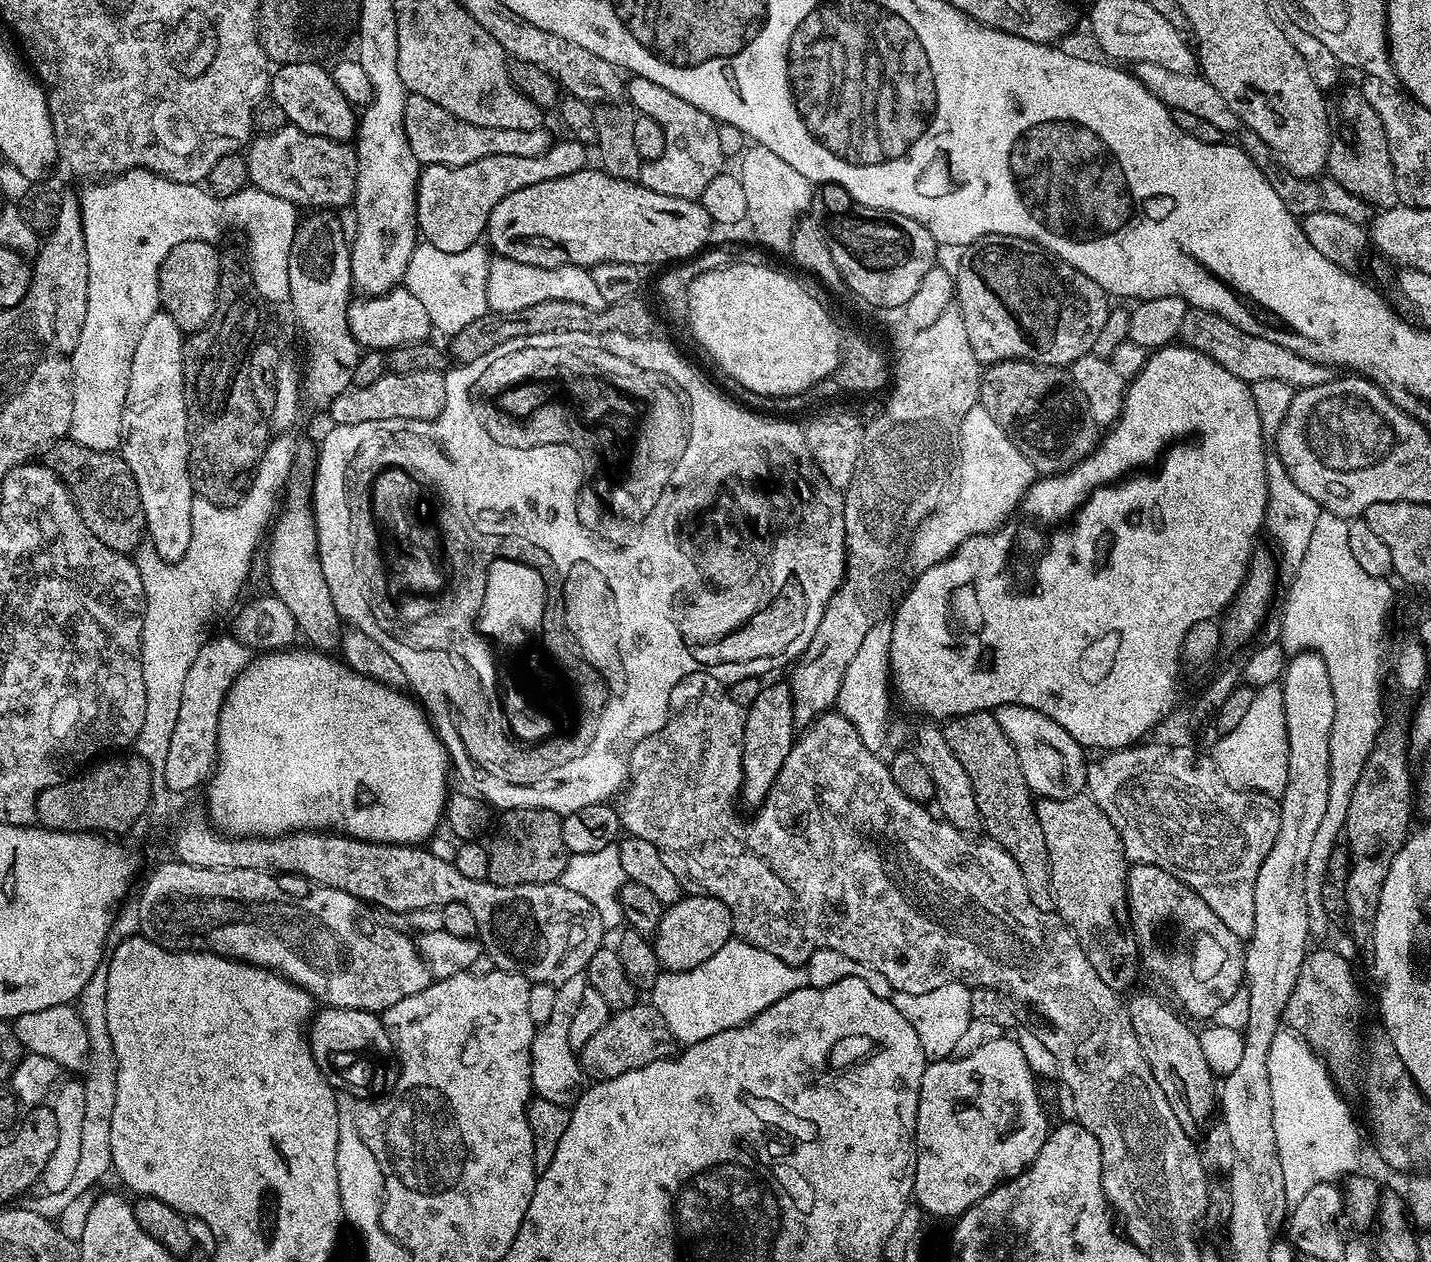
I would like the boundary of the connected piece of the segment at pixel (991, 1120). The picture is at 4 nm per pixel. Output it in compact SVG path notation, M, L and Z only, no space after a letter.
M1012 1038L990 1042L969 1056L933 1060L925 1067L916 1115L914 1200L929 1217L961 1216L1004 1181L1013 1180L1032 1165L1050 1131L1036 1083L1037 1077L1026 1062L1026 1054L1022 1054Z

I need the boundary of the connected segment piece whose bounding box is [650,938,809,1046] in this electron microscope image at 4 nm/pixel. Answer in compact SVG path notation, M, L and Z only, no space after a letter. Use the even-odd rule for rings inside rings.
M733 938L726 942L726 946L722 946L722 950L718 950L718 954L714 954L714 958L706 958L706 962L702 962L702 966L694 966L694 970L661 971L658 982L654 982L652 987L650 1003L658 1010L658 1014L662 1014L666 1026L670 1026L673 1038L681 1045L687 1046L702 1042L714 1034L722 1034L722 1030L742 1026L762 1014L766 1006L778 1002L778 998L786 998L786 994L806 987L809 987L807 967L787 964L782 962L782 958L774 958L774 954L766 950Z

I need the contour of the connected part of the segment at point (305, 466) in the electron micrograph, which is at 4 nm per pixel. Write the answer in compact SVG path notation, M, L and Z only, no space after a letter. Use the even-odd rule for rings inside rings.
M301 451L294 465L294 475L286 485L288 505L279 509L270 528L272 541L268 544L268 584L271 595L281 599L294 616L299 635L311 647L329 654L340 647L342 619L330 598L330 586L326 586L326 574L322 574L322 562L318 554L316 516L310 507L310 481L314 476L314 456Z

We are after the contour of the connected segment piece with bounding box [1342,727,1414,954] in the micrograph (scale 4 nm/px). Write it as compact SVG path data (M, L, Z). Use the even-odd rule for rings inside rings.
M1383 729L1358 778L1344 819L1342 836L1345 841L1348 839L1346 847L1350 857L1346 878L1346 926L1350 928L1353 942L1364 954L1370 954L1374 948L1382 882L1386 882L1390 862L1394 862L1410 835L1408 823L1412 812L1414 816L1414 776L1408 773L1408 748L1409 741L1405 735L1403 738L1400 729Z

